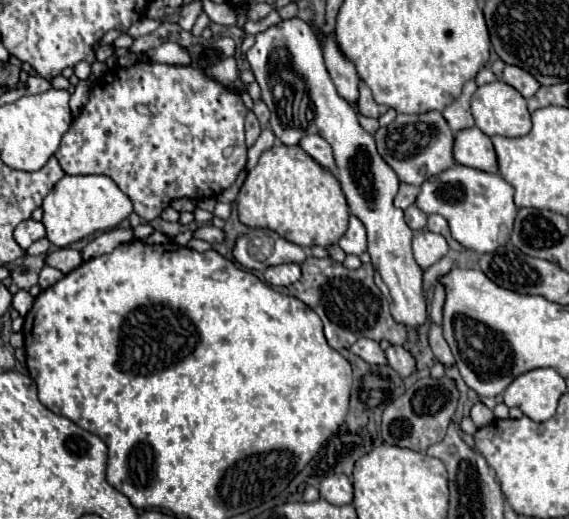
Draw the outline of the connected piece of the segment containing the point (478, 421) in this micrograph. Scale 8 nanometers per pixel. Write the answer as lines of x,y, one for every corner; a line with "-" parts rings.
479,401
479,403
475,403
473,409
471,409
471,419
473,419
475,427
485,427
485,425
489,425
489,423
495,419
495,415
493,415
493,411
491,411
489,407
485,407
485,405

